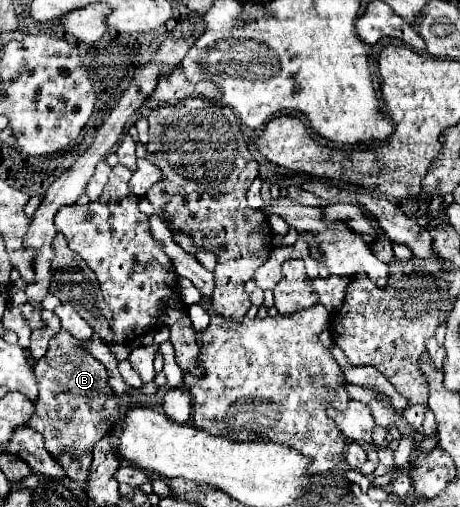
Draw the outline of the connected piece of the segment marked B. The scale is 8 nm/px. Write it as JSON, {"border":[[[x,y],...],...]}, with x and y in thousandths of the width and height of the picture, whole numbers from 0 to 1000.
{"border":[[[133,651],[107,671],[107,690],[80,710],[72,734],[80,742],[85,785],[63,840],[93,856],[98,884],[137,919],[141,935],[185,959],[185,935],[202,903],[202,880],[259,824],[250,773],[233,757],[233,730],[176,682],[176,675]]]}

